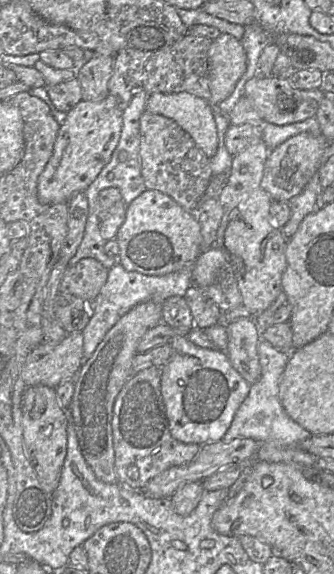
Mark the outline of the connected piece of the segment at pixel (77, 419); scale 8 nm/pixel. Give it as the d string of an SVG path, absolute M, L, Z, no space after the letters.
M140 303L123 315L106 333L93 354L85 359L74 377L74 392L68 412L81 453L96 478L106 484L117 483L114 467L112 419L115 400L132 376L132 361L140 339L162 321L162 305Z

